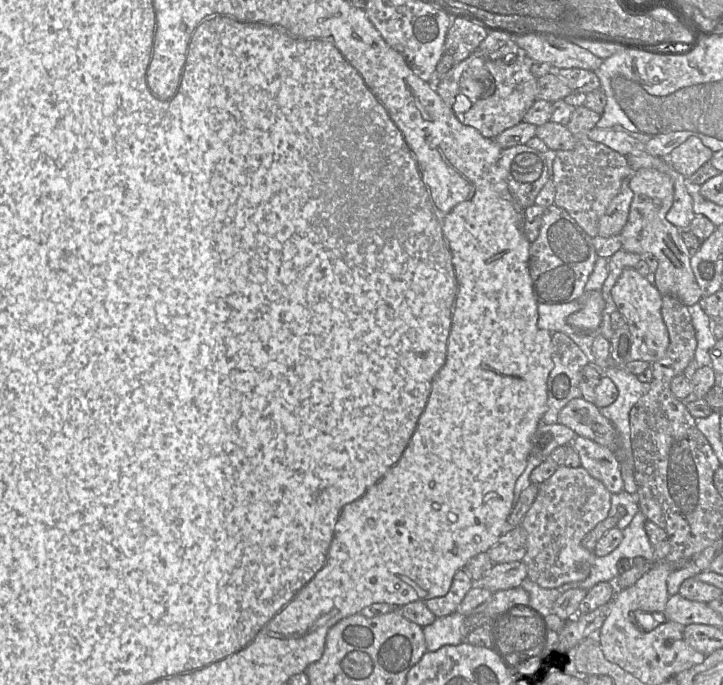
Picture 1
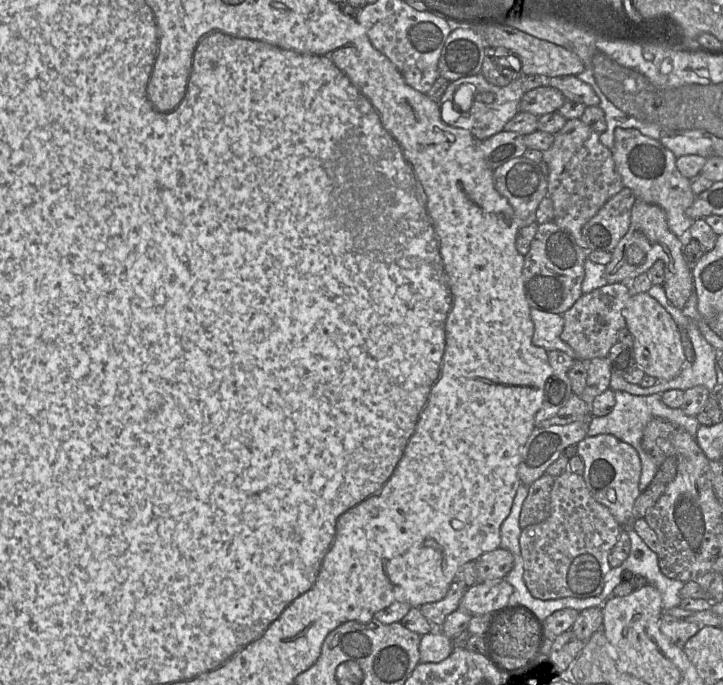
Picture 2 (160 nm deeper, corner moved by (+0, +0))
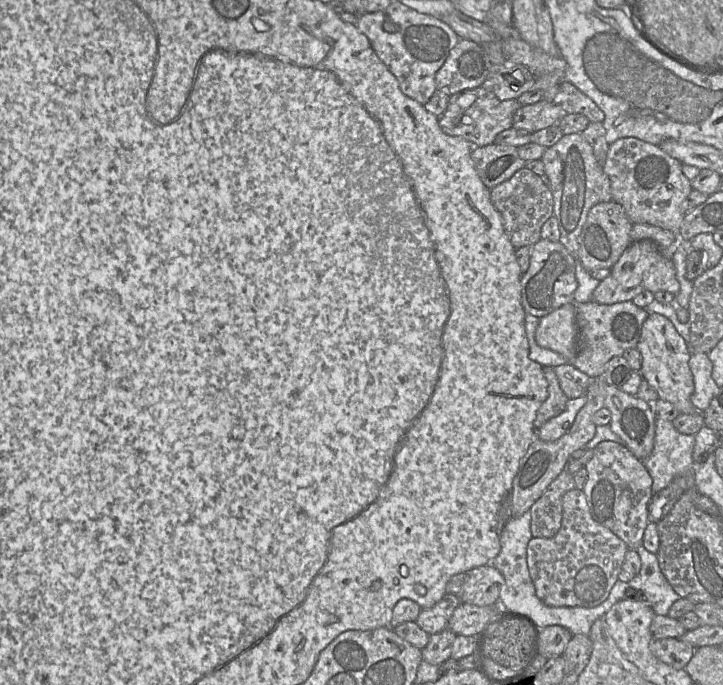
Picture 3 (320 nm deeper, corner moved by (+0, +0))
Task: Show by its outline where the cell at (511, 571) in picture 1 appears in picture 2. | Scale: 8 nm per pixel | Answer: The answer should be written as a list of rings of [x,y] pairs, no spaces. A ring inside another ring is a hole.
[[[505,579],[478,582],[466,589],[459,608],[472,616],[495,614],[512,603],[513,587]]]

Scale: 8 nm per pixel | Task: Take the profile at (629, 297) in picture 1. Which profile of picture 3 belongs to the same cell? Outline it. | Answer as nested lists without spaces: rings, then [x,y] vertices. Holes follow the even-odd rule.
[[[650,313],[642,325],[636,348],[642,357],[640,374],[656,390],[658,398],[672,403],[680,414],[700,412],[691,402],[694,392],[694,380],[689,367],[691,352],[672,322],[663,315]]]

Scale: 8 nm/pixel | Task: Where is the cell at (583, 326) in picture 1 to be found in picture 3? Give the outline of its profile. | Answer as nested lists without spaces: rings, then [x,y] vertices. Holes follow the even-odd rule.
[[[591,300],[576,304],[578,352],[572,364],[590,378],[600,377],[611,358],[636,348],[648,315],[646,309],[636,306],[633,301],[605,305]]]

